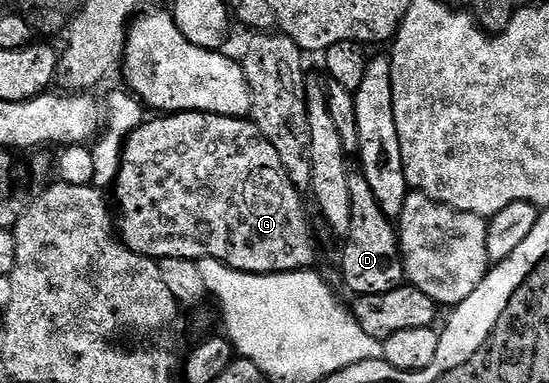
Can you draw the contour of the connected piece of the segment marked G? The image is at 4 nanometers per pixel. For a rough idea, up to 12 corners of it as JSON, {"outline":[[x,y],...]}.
{"outline":[[146,118],[115,227],[149,259],[278,275],[317,259],[248,118]]}

